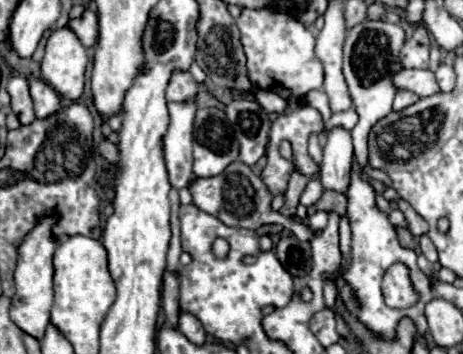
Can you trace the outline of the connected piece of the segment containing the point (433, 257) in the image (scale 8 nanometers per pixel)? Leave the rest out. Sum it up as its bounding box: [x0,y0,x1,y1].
[419,235,438,263]

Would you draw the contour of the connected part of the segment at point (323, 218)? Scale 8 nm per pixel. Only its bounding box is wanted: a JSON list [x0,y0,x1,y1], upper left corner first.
[308,211,328,231]

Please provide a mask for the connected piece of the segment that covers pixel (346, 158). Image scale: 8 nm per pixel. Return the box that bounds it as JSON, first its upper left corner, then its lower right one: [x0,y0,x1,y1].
[320,127,352,193]

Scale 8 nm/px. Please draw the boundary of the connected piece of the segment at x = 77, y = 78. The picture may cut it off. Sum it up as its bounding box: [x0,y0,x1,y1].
[42,27,86,101]

